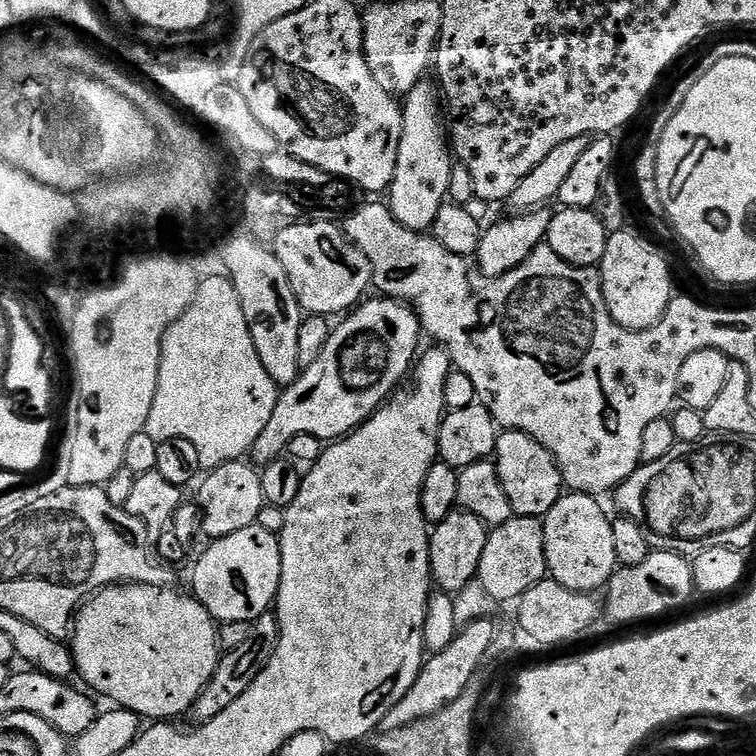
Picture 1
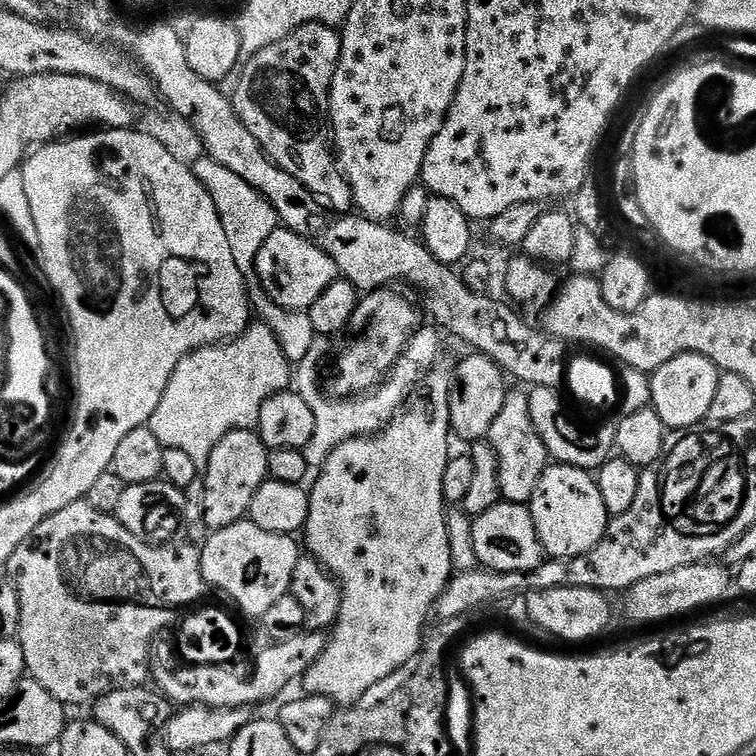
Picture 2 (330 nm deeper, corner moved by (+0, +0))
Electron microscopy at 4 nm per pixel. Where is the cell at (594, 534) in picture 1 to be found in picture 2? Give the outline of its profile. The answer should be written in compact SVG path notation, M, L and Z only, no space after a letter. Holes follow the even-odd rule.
M549 463L542 478L538 478L538 487L534 490L530 507L534 530L538 530L545 557L554 560L578 558L594 550L608 529L610 517L602 502L602 493L596 485L595 475L586 468Z

